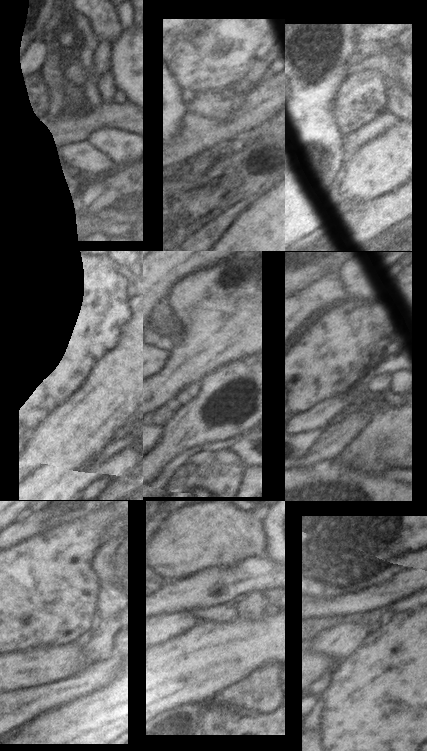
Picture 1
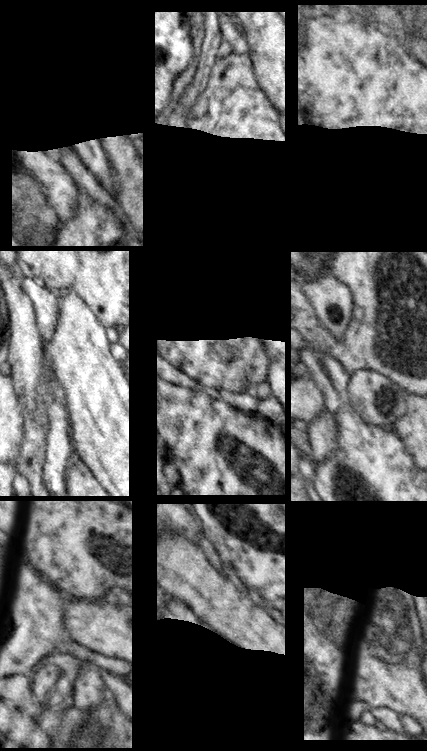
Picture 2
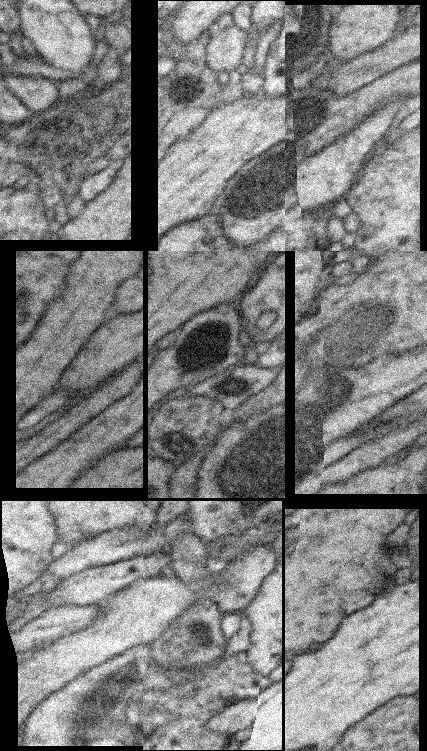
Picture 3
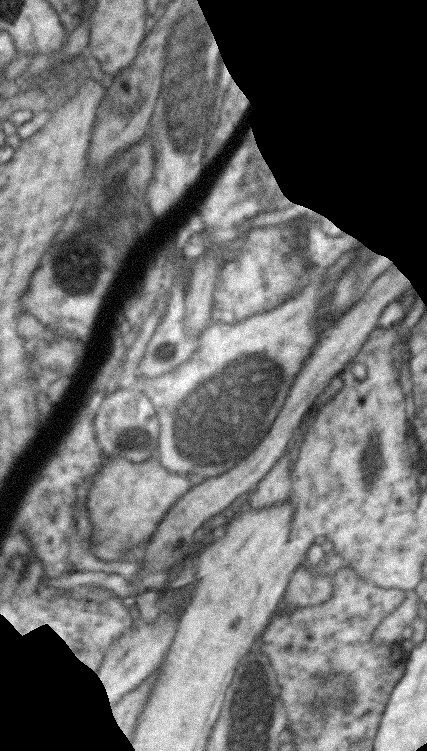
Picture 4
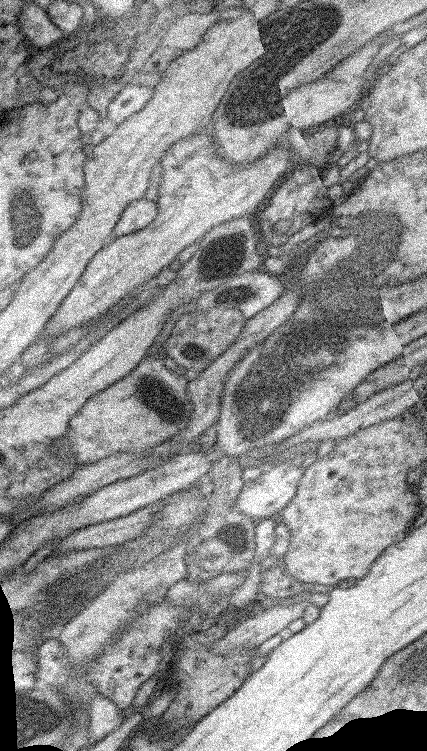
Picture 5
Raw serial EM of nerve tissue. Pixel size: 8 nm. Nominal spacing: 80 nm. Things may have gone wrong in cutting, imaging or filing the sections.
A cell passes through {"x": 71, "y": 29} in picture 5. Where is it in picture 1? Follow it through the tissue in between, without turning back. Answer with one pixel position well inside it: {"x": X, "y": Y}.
{"x": 122, "y": 147}

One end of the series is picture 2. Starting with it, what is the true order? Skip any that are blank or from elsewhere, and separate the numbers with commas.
2, 4, 1, 3, 5

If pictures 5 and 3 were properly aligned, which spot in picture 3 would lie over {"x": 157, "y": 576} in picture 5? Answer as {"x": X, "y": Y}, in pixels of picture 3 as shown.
{"x": 128, "y": 666}

